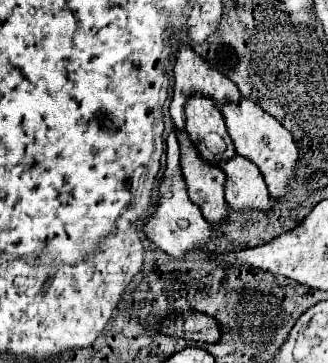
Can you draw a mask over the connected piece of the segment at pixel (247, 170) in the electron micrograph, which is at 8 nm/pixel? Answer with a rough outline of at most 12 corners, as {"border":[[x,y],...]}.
{"border":[[237,155],[221,163],[235,211],[273,211],[257,165]]}

